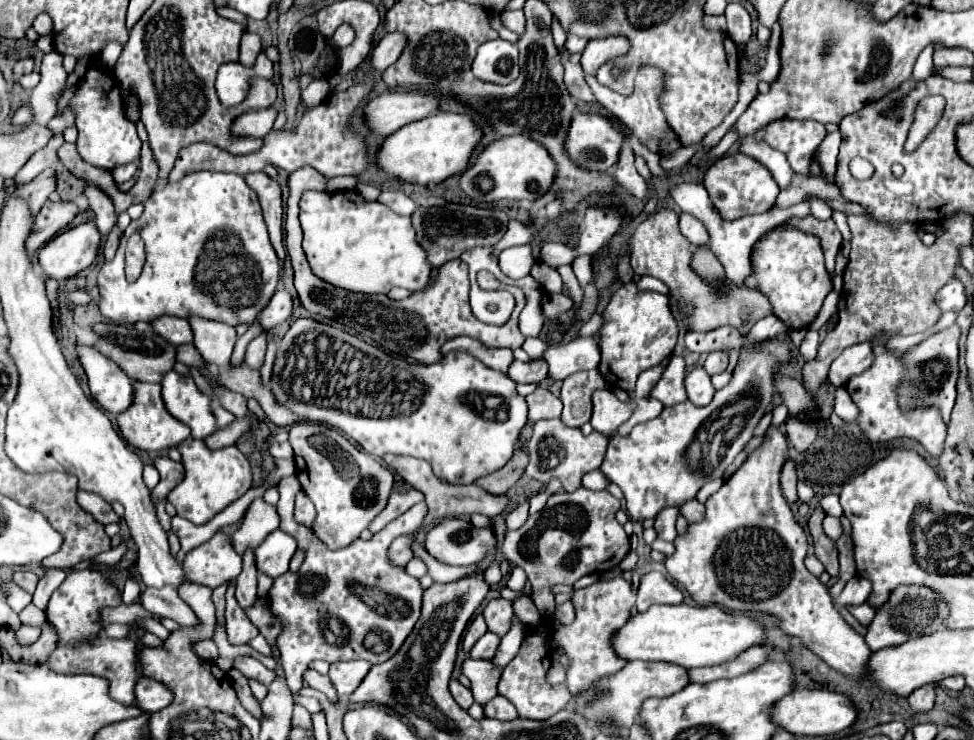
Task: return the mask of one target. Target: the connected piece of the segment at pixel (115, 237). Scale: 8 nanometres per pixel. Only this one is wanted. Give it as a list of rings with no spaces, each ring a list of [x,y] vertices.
[[[114,226],[112,228],[112,232],[108,234],[108,238],[106,238],[106,244],[104,244],[104,258],[108,260],[112,260],[114,258],[114,252],[116,252],[116,248],[118,248],[118,240],[120,240],[122,236],[122,231],[118,226]]]

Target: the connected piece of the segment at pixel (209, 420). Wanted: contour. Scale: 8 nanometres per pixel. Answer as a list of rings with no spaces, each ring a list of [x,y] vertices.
[[[168,372],[162,380],[162,398],[168,412],[192,430],[192,438],[204,440],[216,430],[210,398],[196,388],[192,378]]]

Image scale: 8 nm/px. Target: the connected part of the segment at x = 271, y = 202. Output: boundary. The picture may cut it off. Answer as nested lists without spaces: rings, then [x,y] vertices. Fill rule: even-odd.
[[[264,172],[246,174],[246,182],[250,184],[250,188],[254,188],[258,192],[258,198],[260,198],[260,204],[264,210],[264,220],[266,220],[266,226],[270,232],[270,242],[278,254],[280,266],[284,266],[286,250],[284,250],[284,242],[282,242],[282,216],[284,216],[282,188],[276,180],[272,180]]]

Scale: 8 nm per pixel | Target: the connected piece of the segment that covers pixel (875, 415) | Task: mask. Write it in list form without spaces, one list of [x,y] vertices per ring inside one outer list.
[[[876,338],[874,342],[874,364],[864,370],[862,374],[856,374],[848,380],[846,390],[852,396],[854,404],[860,408],[858,426],[866,436],[874,442],[888,442],[894,438],[914,438],[916,442],[924,444],[924,450],[938,458],[944,450],[944,438],[946,438],[946,424],[942,422],[942,416],[936,408],[918,408],[914,412],[902,412],[898,408],[898,400],[894,396],[894,388],[898,388],[898,380],[902,378],[902,360],[900,352],[888,352],[884,348],[886,338]]]

